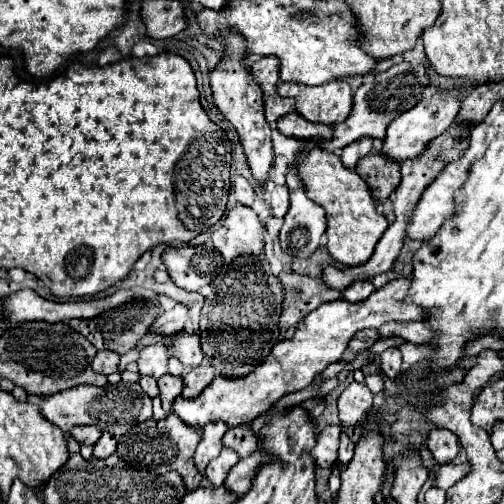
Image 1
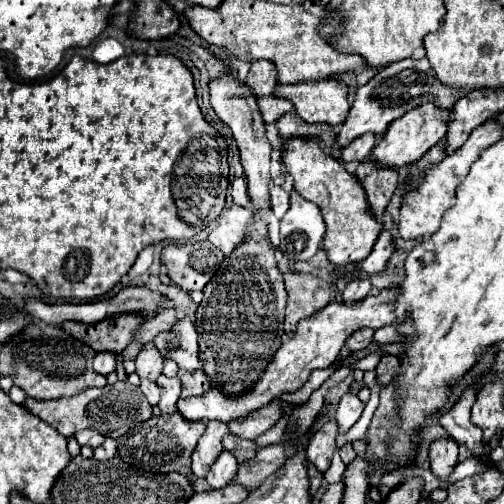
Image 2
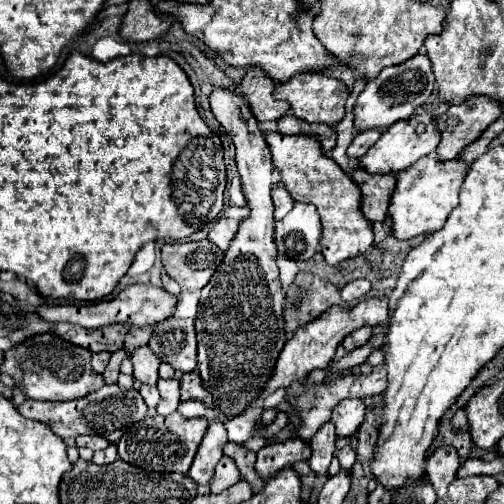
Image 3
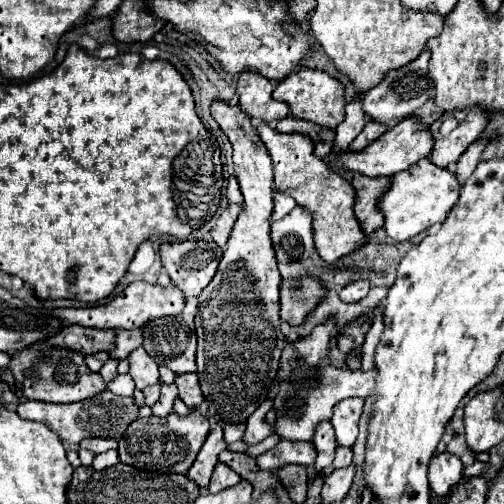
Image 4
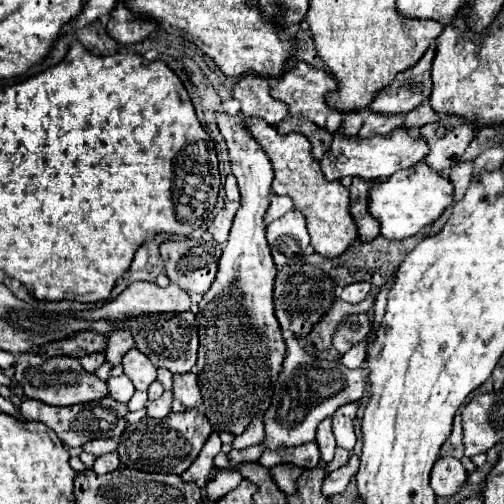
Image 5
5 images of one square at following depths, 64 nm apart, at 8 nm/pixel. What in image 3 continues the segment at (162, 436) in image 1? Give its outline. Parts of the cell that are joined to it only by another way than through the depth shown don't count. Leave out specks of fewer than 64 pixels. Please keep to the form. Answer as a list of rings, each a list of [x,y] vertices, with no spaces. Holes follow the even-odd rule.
[[[178,412],[170,416],[146,416],[144,420],[132,424],[130,430],[118,442],[118,456],[142,470],[148,472],[180,472],[186,474],[194,460],[194,454],[206,434],[208,420],[206,418],[184,418]]]

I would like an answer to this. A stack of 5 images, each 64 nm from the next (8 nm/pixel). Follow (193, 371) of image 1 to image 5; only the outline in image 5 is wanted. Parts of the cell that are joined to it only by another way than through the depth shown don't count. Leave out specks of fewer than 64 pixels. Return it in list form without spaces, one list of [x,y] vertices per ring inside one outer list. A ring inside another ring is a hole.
[[[192,372],[176,374],[172,392],[174,392],[176,398],[180,398],[180,402],[186,408],[198,408],[202,404],[202,396],[200,396],[200,388],[198,388],[198,382],[196,382],[196,374],[192,374]]]

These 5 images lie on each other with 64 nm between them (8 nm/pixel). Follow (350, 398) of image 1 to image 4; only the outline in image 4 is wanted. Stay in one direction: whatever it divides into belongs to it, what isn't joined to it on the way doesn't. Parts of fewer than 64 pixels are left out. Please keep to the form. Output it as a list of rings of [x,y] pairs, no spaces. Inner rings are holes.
[[[352,398],[352,400],[342,400],[334,408],[332,416],[332,426],[336,430],[336,440],[340,446],[352,448],[358,436],[358,420],[362,414],[364,400],[362,398]]]

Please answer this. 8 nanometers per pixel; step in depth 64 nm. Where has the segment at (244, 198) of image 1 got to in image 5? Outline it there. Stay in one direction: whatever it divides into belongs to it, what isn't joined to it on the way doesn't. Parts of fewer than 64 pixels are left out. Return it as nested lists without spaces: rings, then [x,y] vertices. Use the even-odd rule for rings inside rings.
[[[232,174],[226,176],[226,182],[224,182],[224,190],[226,190],[226,196],[228,200],[240,200],[240,192],[238,192],[238,186],[236,186],[236,178]]]

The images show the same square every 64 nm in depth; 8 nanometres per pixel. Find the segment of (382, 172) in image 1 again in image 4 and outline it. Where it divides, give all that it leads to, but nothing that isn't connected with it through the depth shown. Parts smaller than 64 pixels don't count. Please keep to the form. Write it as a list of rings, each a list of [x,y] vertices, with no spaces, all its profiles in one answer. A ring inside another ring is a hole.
[[[354,174],[352,180],[352,186],[356,190],[354,214],[366,236],[382,228],[384,224],[384,220],[380,220],[380,212],[376,212],[376,194],[384,192],[384,184],[388,184],[388,178],[368,178],[368,176]]]

